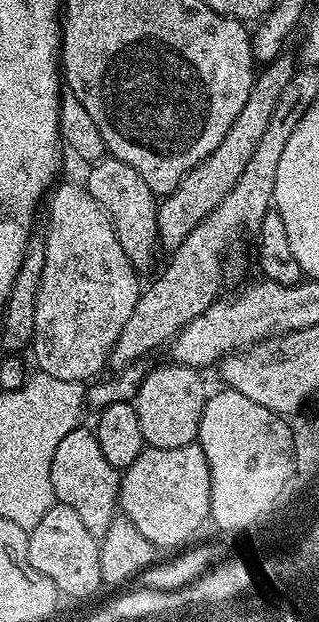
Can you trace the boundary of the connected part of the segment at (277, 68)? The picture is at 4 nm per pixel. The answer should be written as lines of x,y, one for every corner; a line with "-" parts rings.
284,54
278,56
272,64
262,65
258,69
253,90
249,90
249,99
245,101
245,107
241,114
237,114
237,122
229,126
229,134
221,140
221,146
209,154
209,158
202,160
193,170
189,170
187,177
171,191
169,196
162,197
157,204
157,230
159,231
159,244
174,250
185,242
185,238
196,228
208,214
214,210
233,190
237,178
241,178
241,170
249,158
253,158
253,150
257,150
257,142
261,142
261,134
265,134
265,126
269,126
269,117
277,107
277,101
281,98
281,90
293,78
297,70
297,60
294,55

